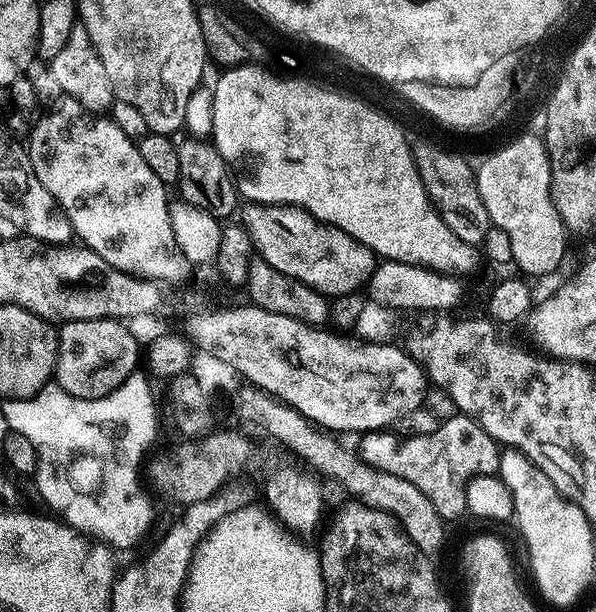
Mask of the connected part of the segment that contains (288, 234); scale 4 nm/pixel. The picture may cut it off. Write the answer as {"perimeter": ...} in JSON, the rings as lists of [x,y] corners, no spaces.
{"perimeter":[[[259,202],[243,205],[242,222],[250,233],[257,257],[262,258],[276,272],[308,284],[316,292],[339,298],[341,294],[361,291],[374,275],[376,255],[360,240],[348,236],[340,228],[330,226],[312,217],[298,206],[261,206]]]}

